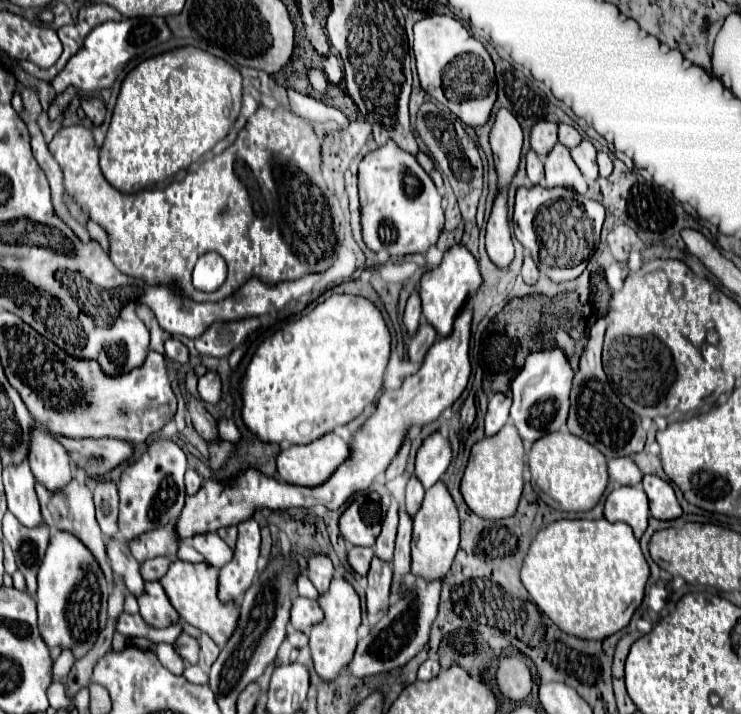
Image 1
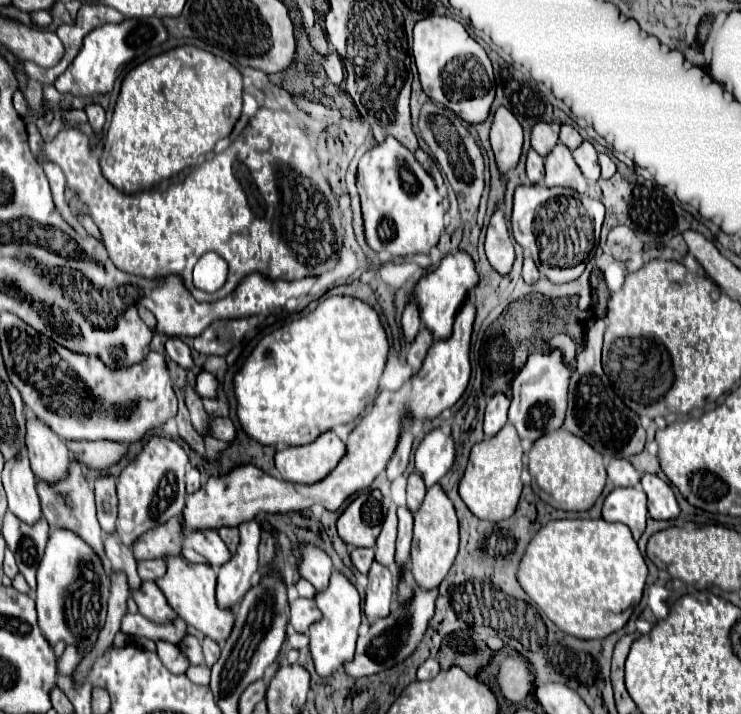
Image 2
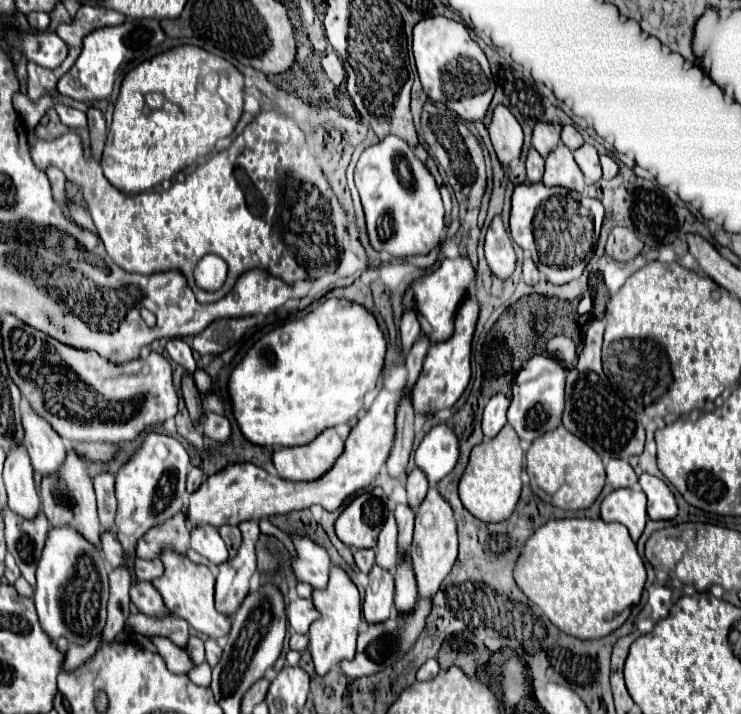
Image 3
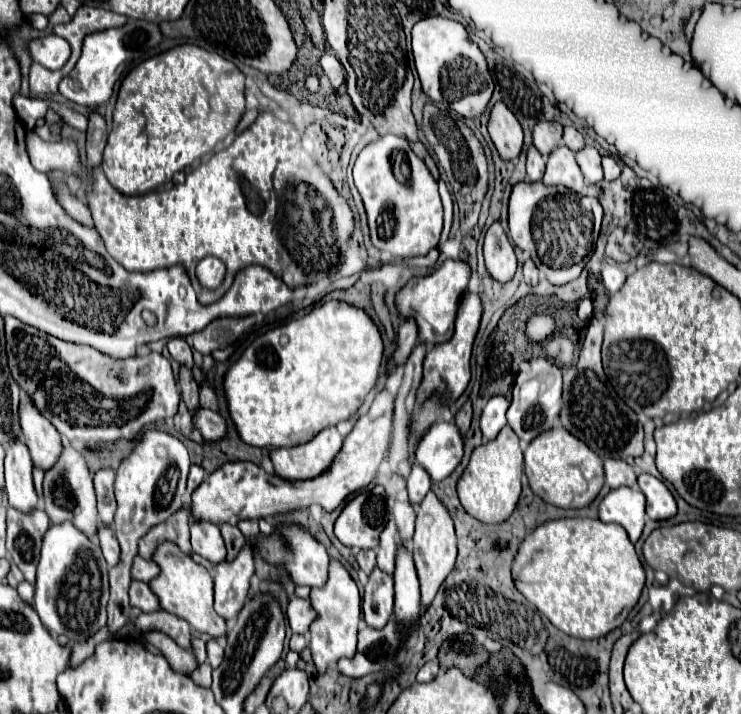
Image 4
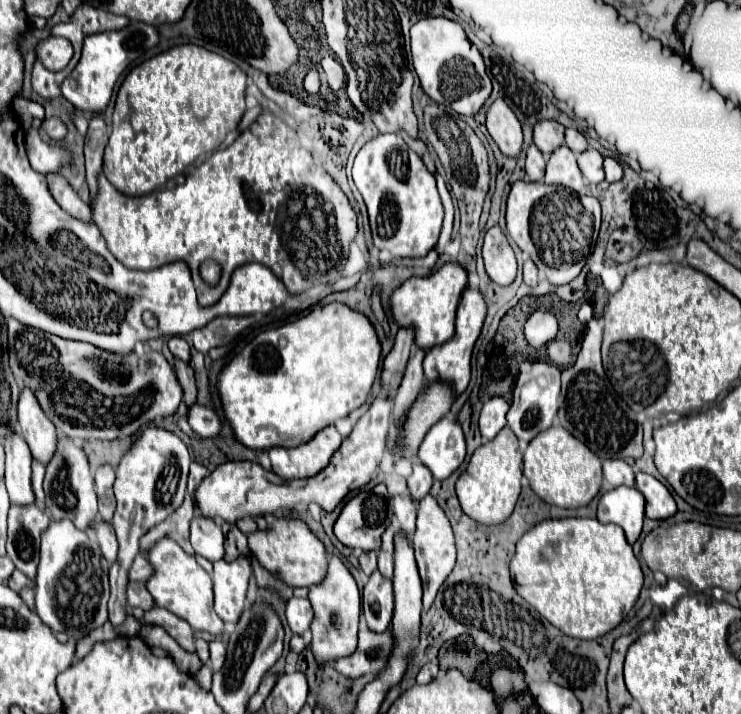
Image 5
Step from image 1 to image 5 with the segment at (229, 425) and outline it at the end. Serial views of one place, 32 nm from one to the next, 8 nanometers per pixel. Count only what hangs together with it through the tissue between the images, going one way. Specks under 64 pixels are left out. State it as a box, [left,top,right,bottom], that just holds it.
[188,404,222,438]

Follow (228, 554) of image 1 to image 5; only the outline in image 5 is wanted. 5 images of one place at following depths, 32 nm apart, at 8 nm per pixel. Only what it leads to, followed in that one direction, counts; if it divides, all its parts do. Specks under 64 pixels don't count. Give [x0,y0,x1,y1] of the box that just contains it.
[190,516,224,562]

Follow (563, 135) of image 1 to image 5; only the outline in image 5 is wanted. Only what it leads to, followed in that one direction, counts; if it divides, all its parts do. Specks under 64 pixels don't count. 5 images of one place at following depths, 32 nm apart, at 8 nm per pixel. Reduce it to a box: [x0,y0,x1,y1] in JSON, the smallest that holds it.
[564,128,588,152]

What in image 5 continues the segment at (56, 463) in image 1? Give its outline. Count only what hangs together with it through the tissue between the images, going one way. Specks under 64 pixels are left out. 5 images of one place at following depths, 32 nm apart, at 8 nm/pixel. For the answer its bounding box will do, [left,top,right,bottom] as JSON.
[18,388,58,466]

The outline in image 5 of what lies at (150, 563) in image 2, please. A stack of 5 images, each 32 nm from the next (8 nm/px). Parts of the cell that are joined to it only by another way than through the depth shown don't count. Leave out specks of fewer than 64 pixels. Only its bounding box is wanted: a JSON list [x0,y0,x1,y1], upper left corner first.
[130,554,154,582]

